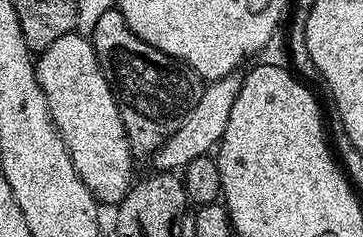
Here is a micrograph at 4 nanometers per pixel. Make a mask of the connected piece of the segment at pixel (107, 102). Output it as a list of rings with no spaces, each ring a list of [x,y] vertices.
[[[76,32],[59,36],[55,44],[40,51],[35,65],[37,83],[45,97],[49,116],[65,141],[75,172],[79,172],[83,184],[87,184],[98,203],[119,204],[131,185],[129,173],[133,170],[135,155],[129,149],[113,89],[99,68],[92,41]]]

